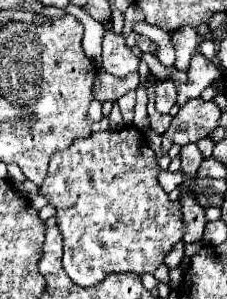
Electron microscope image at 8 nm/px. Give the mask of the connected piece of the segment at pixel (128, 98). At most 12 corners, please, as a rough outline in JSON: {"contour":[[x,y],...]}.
{"contour":[[128,91],[116,103],[124,121],[130,125],[134,117],[136,91]]}

